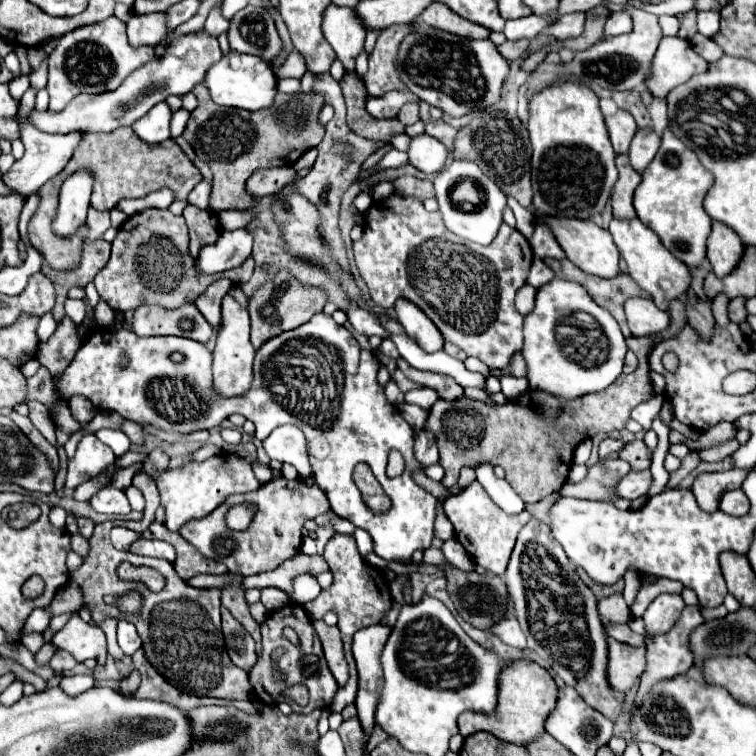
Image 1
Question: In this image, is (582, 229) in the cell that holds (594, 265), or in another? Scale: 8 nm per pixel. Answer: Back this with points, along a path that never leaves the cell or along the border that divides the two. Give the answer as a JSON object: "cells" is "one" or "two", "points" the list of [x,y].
{"cells":"one","points":[[594,247]]}

